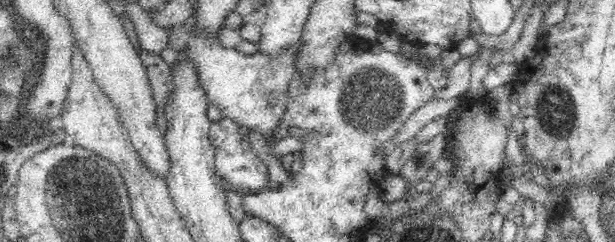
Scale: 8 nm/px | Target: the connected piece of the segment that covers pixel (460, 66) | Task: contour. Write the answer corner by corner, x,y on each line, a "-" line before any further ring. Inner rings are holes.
480,46
478,51
470,57
461,58
452,66
446,68
446,86
437,91
432,91
432,99
450,99
463,95
470,87
470,70
473,70
474,61
479,58

